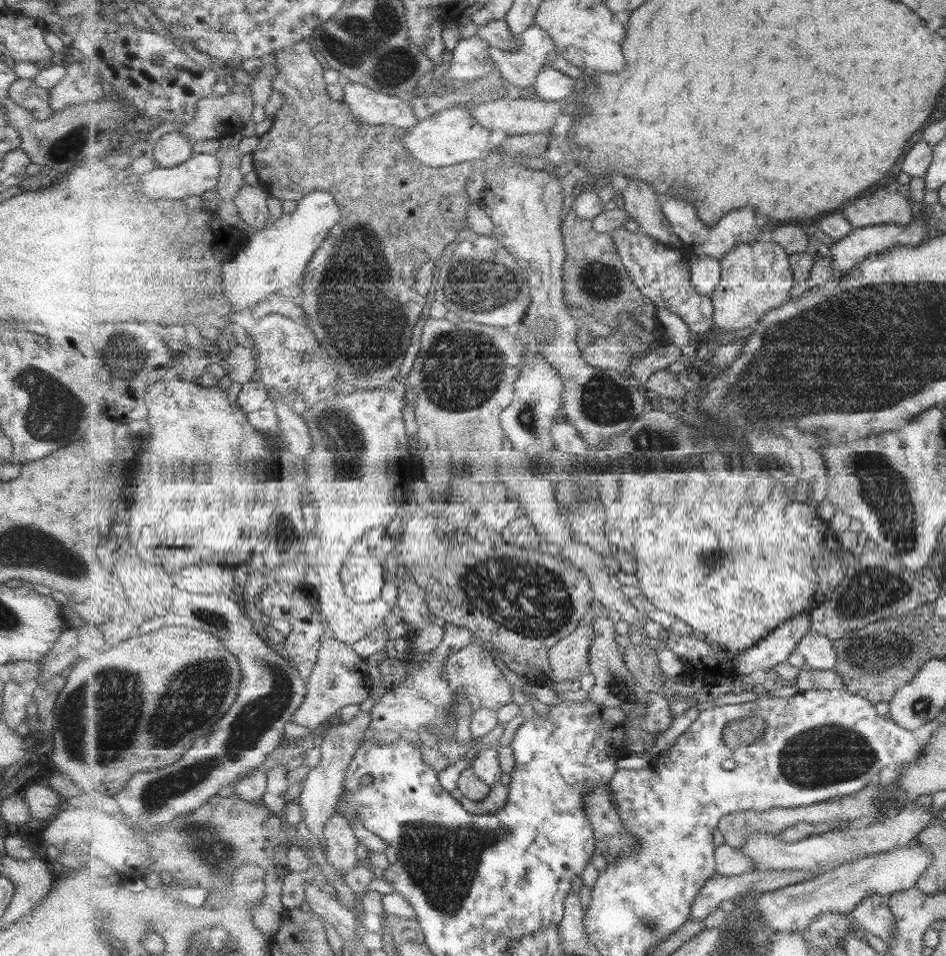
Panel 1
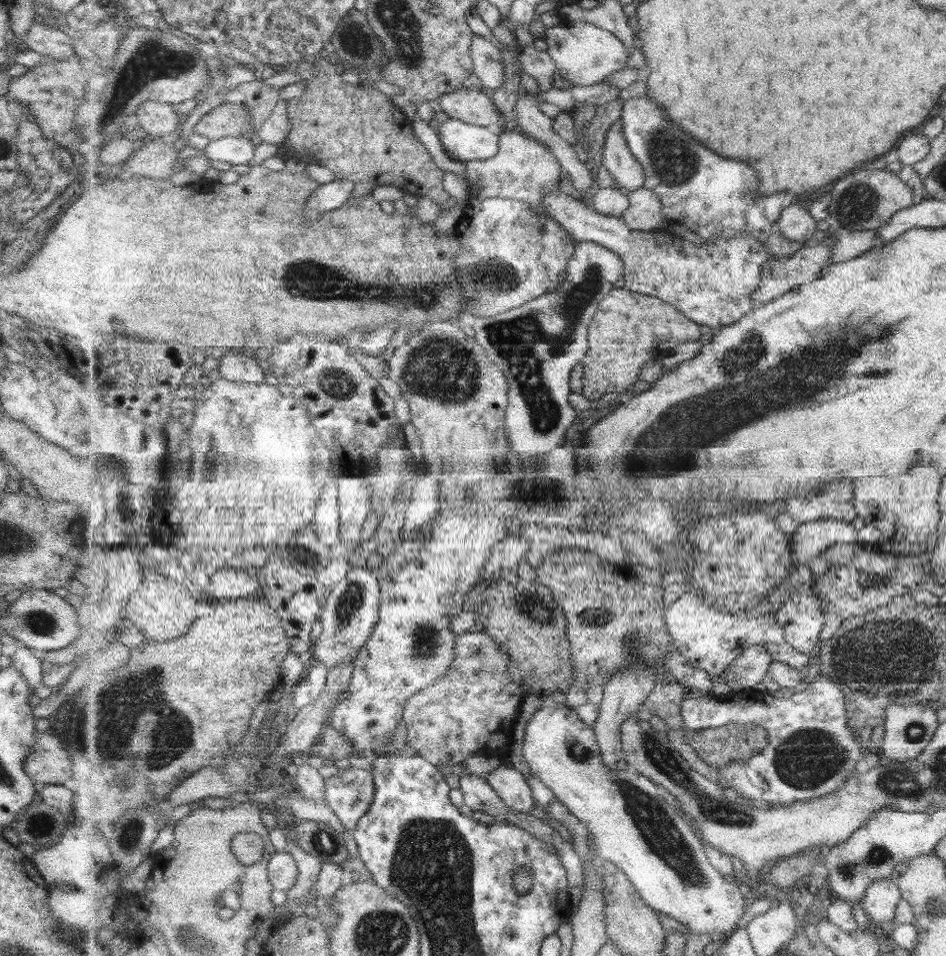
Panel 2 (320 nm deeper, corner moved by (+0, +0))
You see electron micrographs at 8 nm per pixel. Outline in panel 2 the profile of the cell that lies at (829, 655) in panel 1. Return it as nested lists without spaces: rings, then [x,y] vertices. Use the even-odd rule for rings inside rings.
[[[797,583],[789,586],[790,597],[775,614],[778,623],[785,629],[787,642],[809,654],[817,652],[825,624],[819,596],[813,589],[813,586]]]

